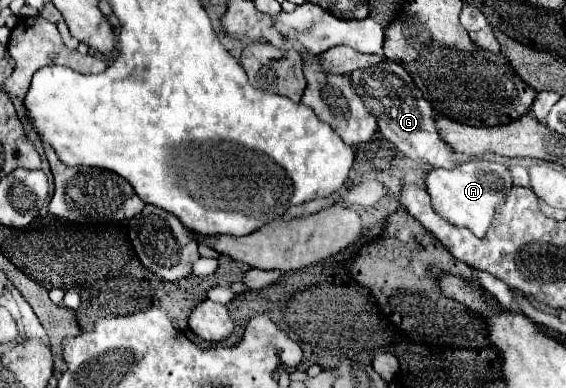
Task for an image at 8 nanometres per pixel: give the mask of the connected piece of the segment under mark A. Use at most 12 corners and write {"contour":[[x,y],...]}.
{"contour":[[482,158],[424,176],[432,208],[482,238],[512,188]]}

